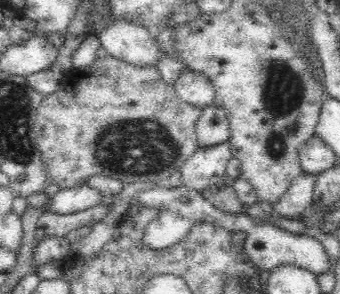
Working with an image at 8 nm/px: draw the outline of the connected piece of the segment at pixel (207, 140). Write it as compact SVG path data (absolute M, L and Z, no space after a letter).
M214 104L204 107L196 122L196 135L200 147L215 146L228 141L230 124L225 110Z

